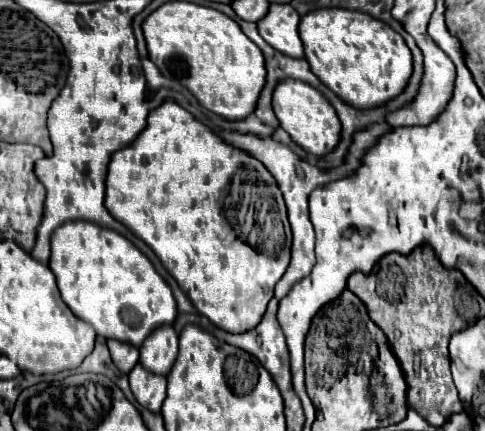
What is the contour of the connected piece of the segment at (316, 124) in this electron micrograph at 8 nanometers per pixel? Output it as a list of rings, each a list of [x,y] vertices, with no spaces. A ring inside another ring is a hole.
[[[284,80],[272,94],[272,106],[280,120],[280,126],[306,152],[320,158],[324,154],[330,154],[336,148],[336,142],[340,142],[340,120],[336,118],[330,102],[316,88],[300,80]]]

